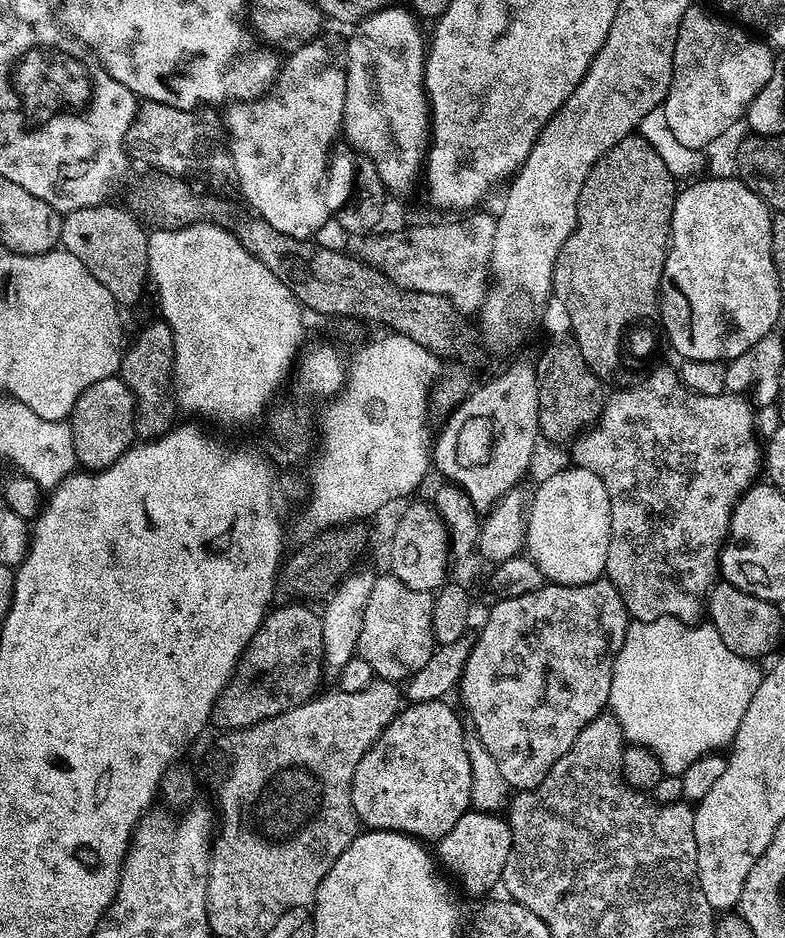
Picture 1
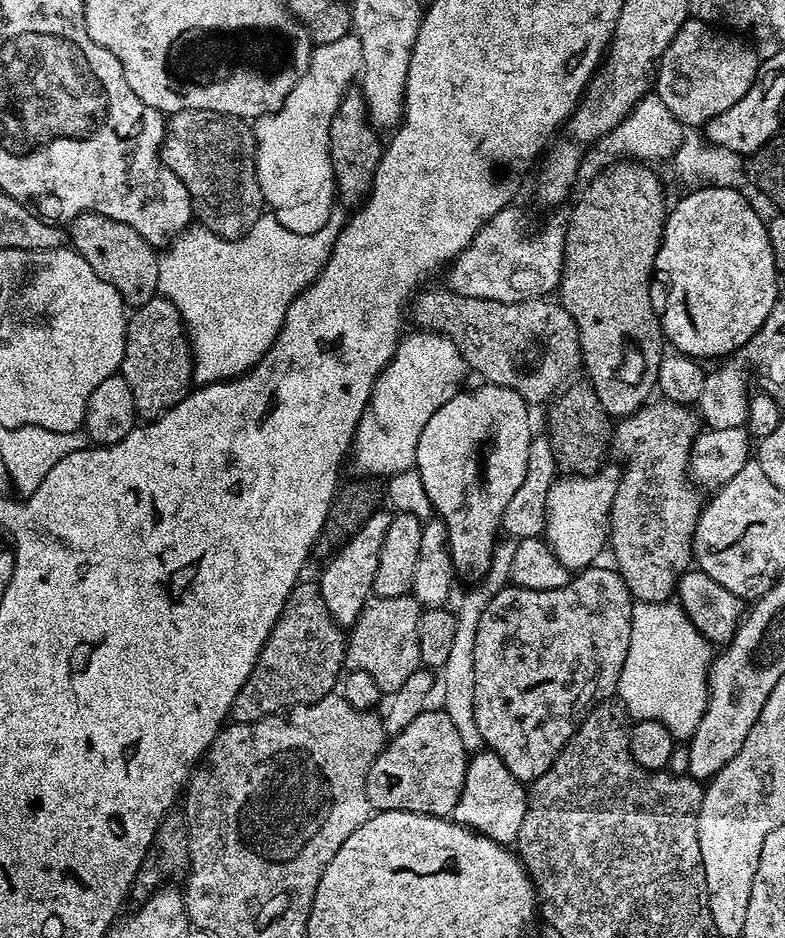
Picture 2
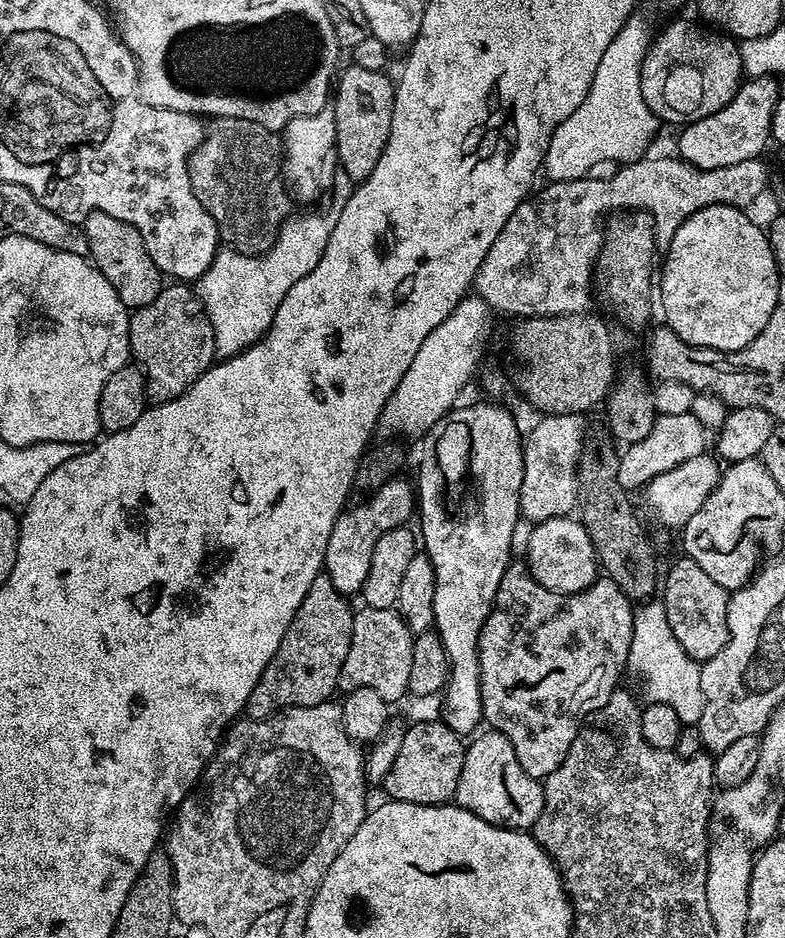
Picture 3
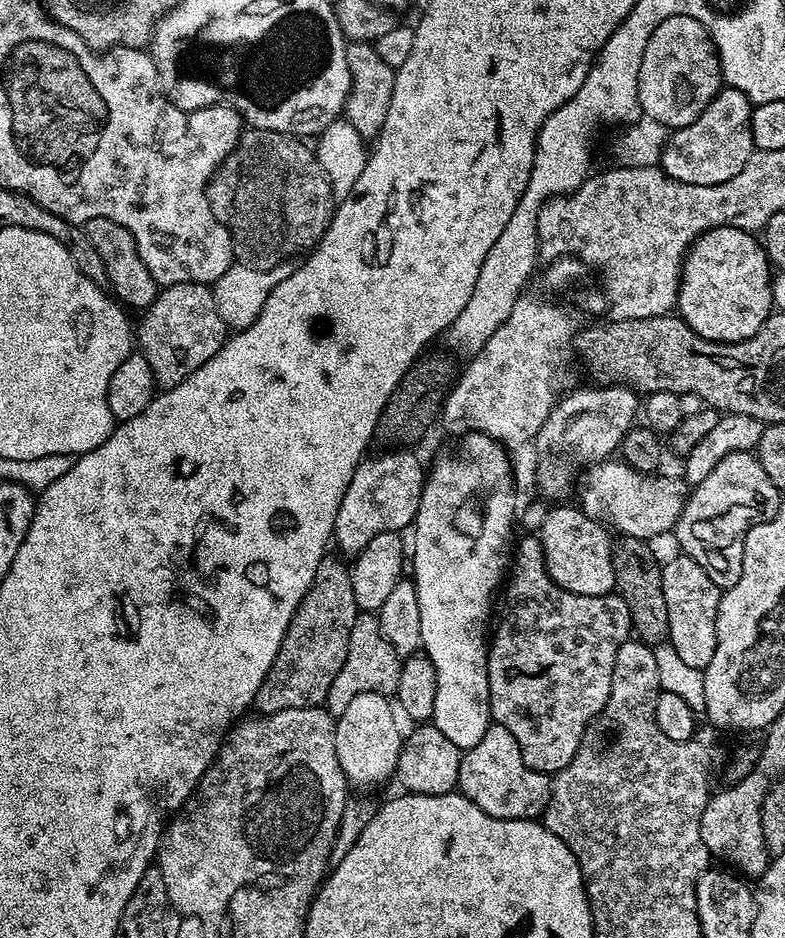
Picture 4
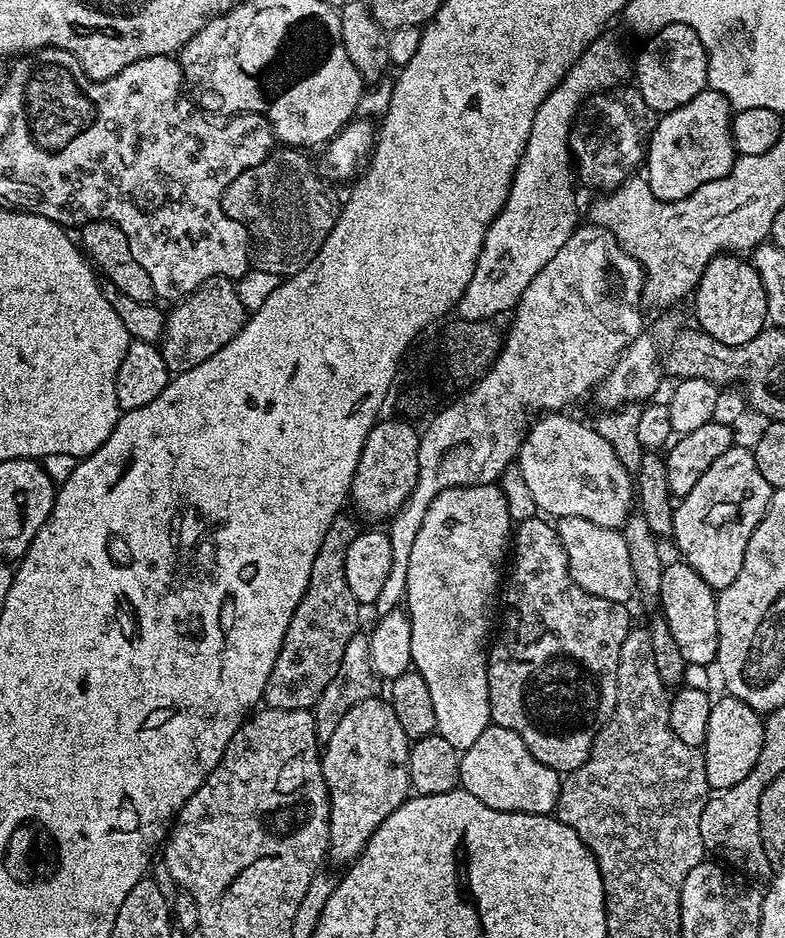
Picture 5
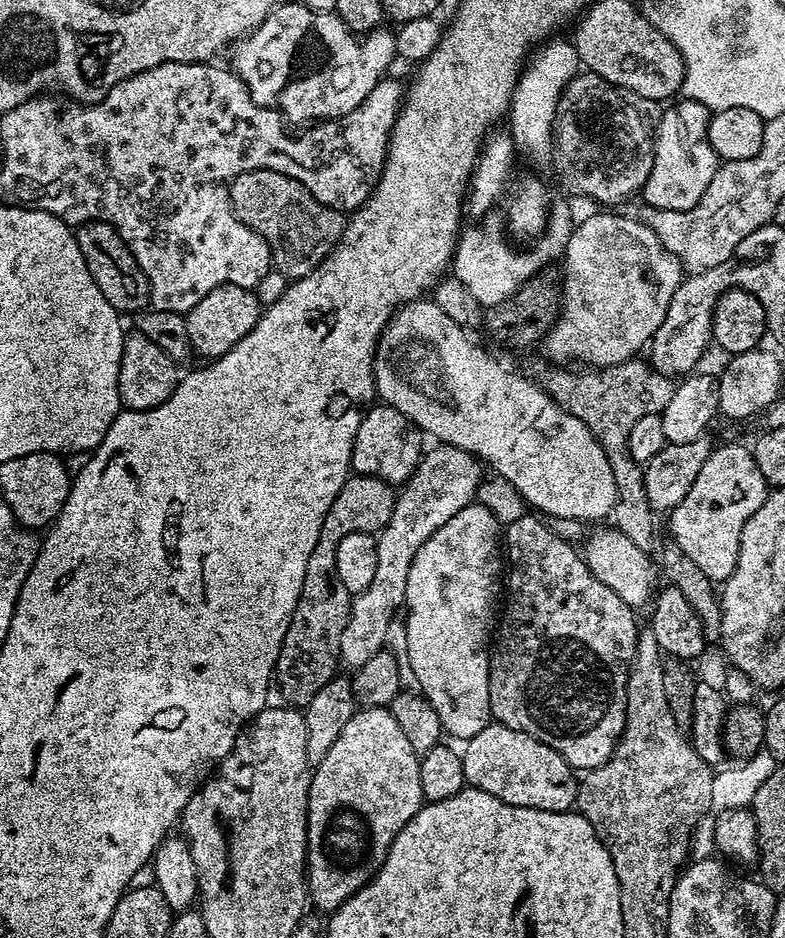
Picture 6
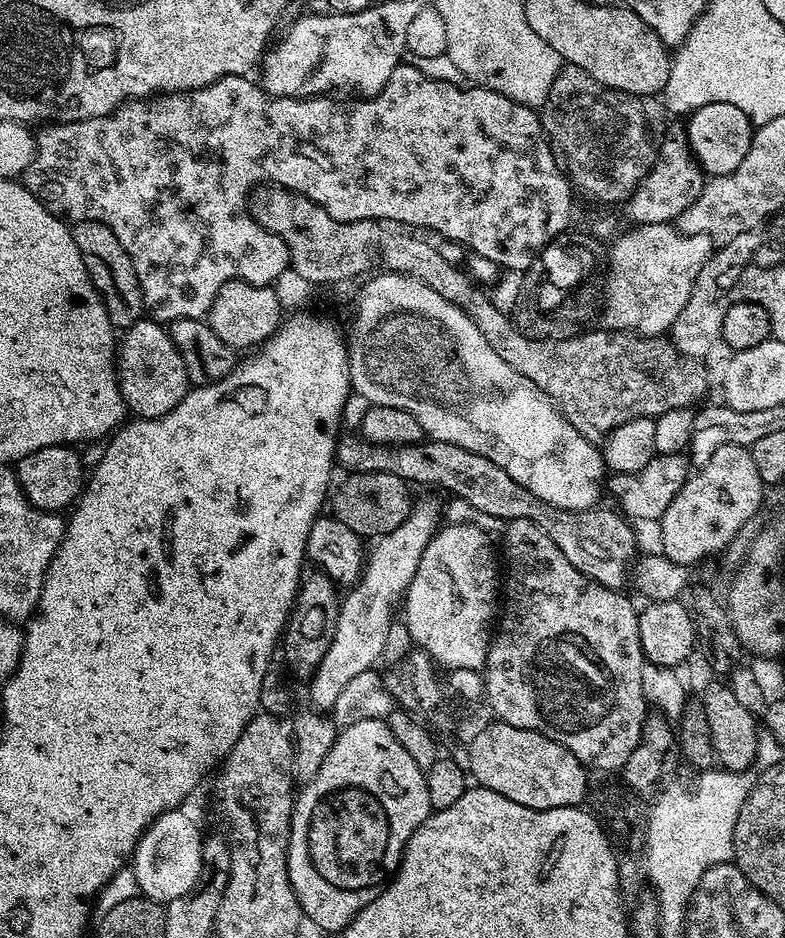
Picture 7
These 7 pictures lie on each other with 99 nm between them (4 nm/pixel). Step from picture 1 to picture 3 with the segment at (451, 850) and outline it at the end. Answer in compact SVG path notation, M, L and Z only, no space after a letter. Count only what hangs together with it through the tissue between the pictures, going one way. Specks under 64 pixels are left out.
M484 730L467 741L454 800L499 828L530 830L538 822L538 814L542 814L544 785L518 766L518 754L502 733Z

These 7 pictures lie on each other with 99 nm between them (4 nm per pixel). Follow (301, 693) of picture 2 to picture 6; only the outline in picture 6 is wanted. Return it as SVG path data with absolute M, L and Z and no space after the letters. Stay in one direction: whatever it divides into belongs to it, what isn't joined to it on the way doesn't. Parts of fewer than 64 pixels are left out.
M352 474L342 490L338 490L338 498L334 498L330 510L326 510L322 534L318 534L318 546L314 546L314 554L310 554L310 562L306 562L306 578L302 582L300 601L298 606L294 606L294 614L290 618L286 638L282 638L276 663L274 684L277 689L280 687L285 705L297 710L307 708L314 694L318 694L318 690L322 690L322 686L337 675L342 630L346 630L354 599L353 593L342 586L342 578L338 578L338 542L346 538L346 534L355 532L380 533L386 522L390 522L390 514L394 514L396 497L393 485L385 480L379 480L377 476Z

